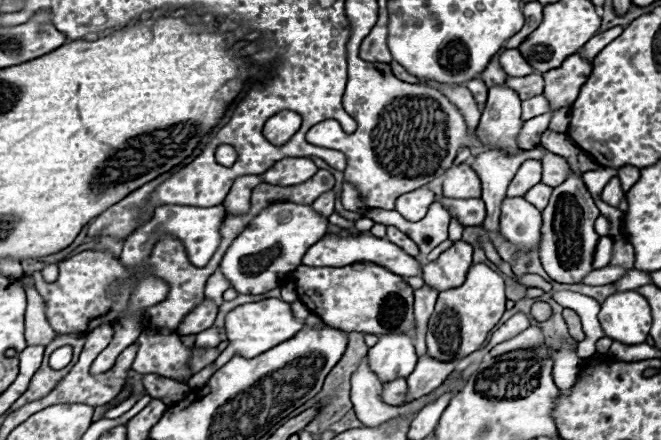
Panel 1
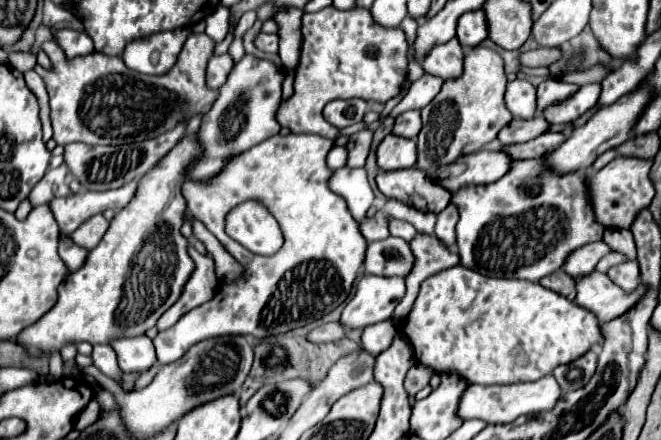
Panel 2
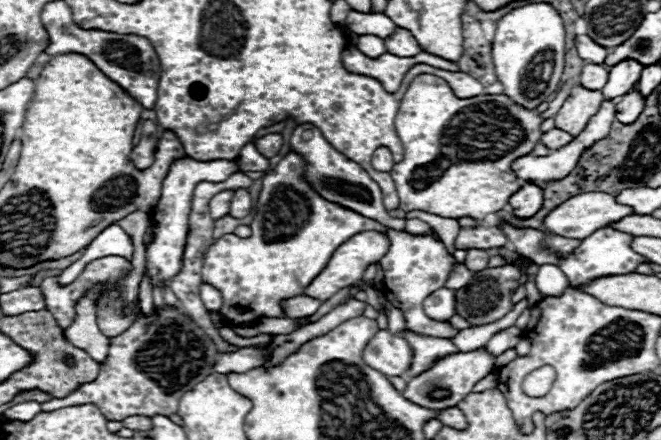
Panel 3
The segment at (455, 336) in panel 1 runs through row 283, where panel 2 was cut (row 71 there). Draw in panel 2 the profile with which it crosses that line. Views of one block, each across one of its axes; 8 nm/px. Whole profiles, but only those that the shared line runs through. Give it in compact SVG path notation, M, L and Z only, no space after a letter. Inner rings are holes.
M476 46L466 52L464 74L460 80L444 82L440 94L422 110L422 130L418 134L416 168L432 174L440 166L452 164L460 156L474 154L488 146L498 132L512 122L512 114L504 104L506 74L498 52Z

